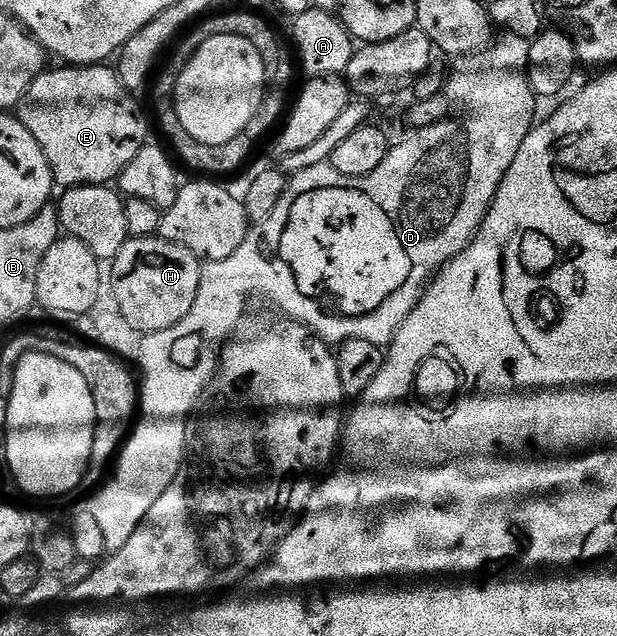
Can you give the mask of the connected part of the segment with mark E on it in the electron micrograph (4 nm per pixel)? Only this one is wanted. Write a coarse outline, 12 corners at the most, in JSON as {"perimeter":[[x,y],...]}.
{"perimeter":[[55,66],[17,115],[60,189],[110,185],[148,143],[111,66]]}

